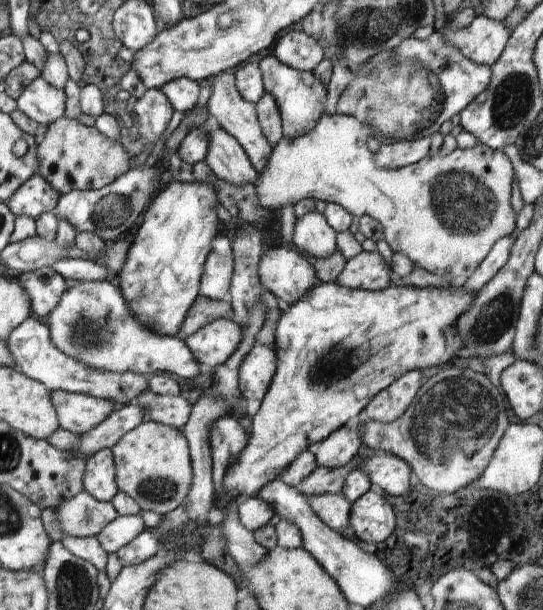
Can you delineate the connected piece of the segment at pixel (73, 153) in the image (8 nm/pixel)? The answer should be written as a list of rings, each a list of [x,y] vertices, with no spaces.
[[[66,116],[47,126],[41,142],[38,142],[38,158],[41,160],[38,174],[60,195],[73,189],[88,191],[103,188],[125,174],[131,166],[131,159],[119,141],[107,138],[94,126],[85,126]]]

